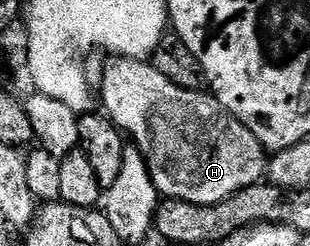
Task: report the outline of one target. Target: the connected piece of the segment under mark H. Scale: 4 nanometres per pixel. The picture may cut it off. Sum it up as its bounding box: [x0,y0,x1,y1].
[98,57,266,205]

